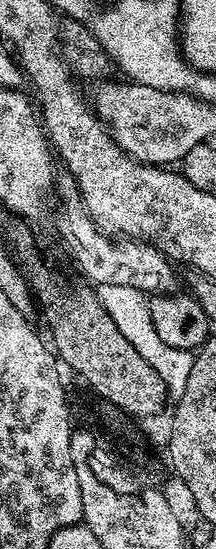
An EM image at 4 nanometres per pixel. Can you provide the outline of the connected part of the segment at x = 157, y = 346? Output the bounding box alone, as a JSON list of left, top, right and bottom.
[95,285,193,398]

